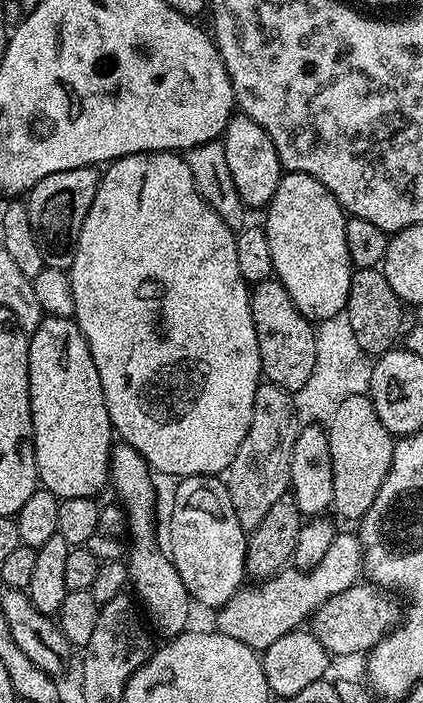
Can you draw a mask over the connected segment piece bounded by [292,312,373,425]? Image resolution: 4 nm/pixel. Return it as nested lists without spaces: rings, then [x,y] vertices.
[[[340,313],[315,325],[314,370],[306,385],[292,395],[296,421],[300,424],[327,424],[337,413],[336,405],[348,397],[367,393],[373,363],[354,337],[347,313]]]

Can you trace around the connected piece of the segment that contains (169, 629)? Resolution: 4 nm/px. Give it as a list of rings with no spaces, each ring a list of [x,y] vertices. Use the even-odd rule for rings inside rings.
[[[123,442],[113,443],[108,478],[111,491],[116,491],[115,499],[124,510],[127,535],[132,535],[132,544],[130,540],[130,547],[126,552],[130,588],[142,605],[147,623],[153,629],[156,627],[164,638],[171,638],[179,636],[189,627],[188,615],[194,609],[194,604],[182,578],[178,578],[178,570],[171,559],[163,551],[156,552],[156,488],[152,485],[152,476],[154,477],[153,469],[149,468],[142,454],[134,450],[134,446]]]

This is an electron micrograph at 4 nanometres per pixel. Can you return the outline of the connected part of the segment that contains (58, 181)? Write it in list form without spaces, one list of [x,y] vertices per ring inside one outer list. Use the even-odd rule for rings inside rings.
[[[95,167],[62,170],[58,174],[42,178],[42,182],[35,184],[27,193],[30,226],[34,230],[38,250],[42,250],[42,258],[47,267],[71,269],[76,252],[80,248],[78,238],[90,214],[90,206],[94,202],[94,194],[101,179],[101,173]]]

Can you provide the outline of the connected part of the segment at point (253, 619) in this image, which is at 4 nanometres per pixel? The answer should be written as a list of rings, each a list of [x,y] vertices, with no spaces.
[[[337,531],[330,550],[322,557],[318,566],[307,570],[289,566],[267,580],[259,581],[260,588],[241,586],[236,593],[215,613],[215,627],[222,634],[242,642],[246,646],[263,650],[273,644],[282,634],[290,634],[301,627],[300,624],[315,616],[318,606],[342,590],[350,590],[361,579],[364,567],[364,552],[360,549],[360,538],[355,531]]]

